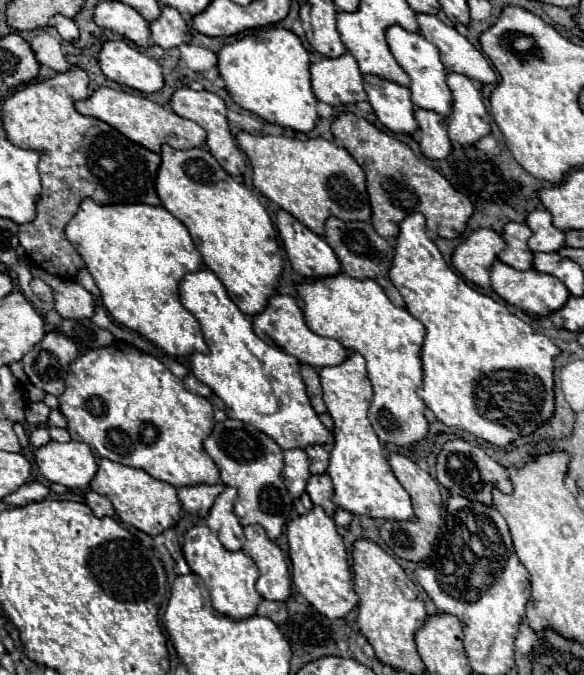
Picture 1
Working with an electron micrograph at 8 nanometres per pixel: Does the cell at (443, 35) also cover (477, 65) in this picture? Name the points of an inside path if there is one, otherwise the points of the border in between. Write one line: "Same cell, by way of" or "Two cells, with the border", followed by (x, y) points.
Same cell, by way of (465, 56)

